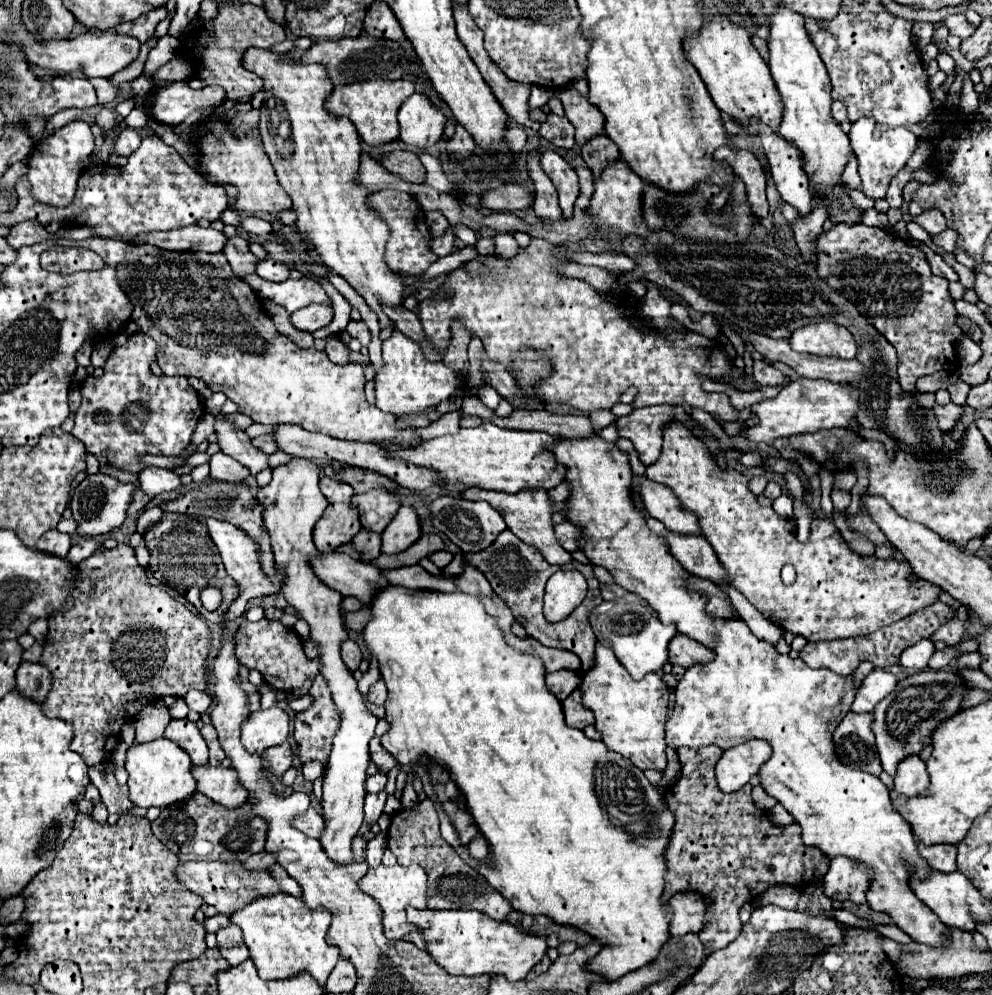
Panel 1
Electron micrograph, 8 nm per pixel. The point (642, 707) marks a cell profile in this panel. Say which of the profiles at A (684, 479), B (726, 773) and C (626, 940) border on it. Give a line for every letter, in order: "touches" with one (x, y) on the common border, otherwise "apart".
A: apart
B: apart
C: touches (621, 755)

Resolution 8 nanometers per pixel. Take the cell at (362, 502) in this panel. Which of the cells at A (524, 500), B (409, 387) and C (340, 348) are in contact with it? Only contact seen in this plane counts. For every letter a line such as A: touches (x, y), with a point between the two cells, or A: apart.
A: apart
B: apart
C: apart

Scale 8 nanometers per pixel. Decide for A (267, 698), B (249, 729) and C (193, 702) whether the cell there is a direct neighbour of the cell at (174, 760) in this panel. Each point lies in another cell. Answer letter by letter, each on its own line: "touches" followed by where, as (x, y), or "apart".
A: apart
B: apart
C: apart

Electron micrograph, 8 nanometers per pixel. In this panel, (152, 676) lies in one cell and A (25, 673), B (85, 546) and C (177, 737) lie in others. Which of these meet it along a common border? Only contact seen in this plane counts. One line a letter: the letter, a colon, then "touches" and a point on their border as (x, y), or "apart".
A: touches (51, 680)
B: touches (89, 556)
C: apart

